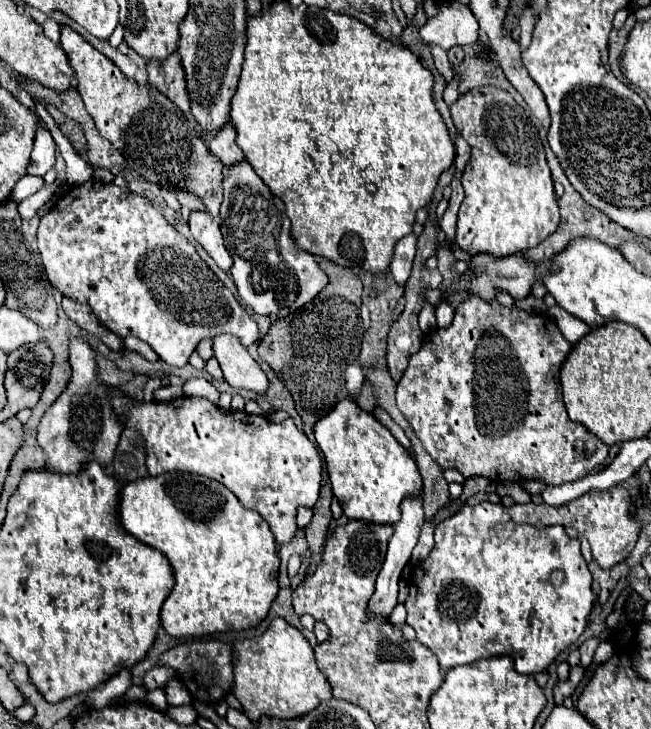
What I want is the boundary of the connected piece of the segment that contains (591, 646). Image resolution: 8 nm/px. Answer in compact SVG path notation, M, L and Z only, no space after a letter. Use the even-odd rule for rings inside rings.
M589 638L589 640L585 640L585 642L579 646L581 664L591 664L591 662L593 662L593 652L595 652L597 646L599 646L599 640L597 640L597 638Z

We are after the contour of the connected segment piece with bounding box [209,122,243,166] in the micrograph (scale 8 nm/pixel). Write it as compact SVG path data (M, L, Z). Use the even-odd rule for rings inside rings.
M227 122L217 134L213 140L209 140L209 148L211 152L215 152L215 156L219 156L219 160L227 164L235 164L235 160L241 160L243 158L243 152L241 148L237 146L235 142L237 138L237 130L231 122Z

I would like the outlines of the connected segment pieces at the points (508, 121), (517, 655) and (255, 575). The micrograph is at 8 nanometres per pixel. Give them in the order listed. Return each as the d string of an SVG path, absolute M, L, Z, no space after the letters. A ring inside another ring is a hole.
M481 86L459 96L459 100L451 106L451 116L459 134L471 144L471 158L463 174L465 198L457 214L455 244L469 254L491 254L495 258L503 258L525 252L551 236L559 226L559 206L545 150L529 112L523 110L509 92L497 86Z
M481 502L477 506L463 506L457 514L451 518L443 520L435 528L435 548L431 550L429 558L421 564L423 570L413 570L411 574L411 586L409 586L409 598L405 602L407 608L407 622L415 628L415 640L427 646L439 660L443 670L451 670L461 664L473 664L475 660L481 658L491 658L491 656L511 656L515 660L515 670L527 676L543 672L569 644L573 644L587 628L589 624L589 614L595 604L595 594L591 586L591 572L587 568L585 558L581 556L579 550L579 540L569 538L565 534L563 526L549 526L549 528L533 528L527 524L515 524L507 512L503 512L501 504L491 504L491 502Z
M183 472L139 478L127 484L119 496L119 520L137 540L161 550L173 566L175 588L161 608L161 624L169 636L201 638L215 632L247 630L267 616L279 592L277 542L265 520L257 512L247 510L223 484Z

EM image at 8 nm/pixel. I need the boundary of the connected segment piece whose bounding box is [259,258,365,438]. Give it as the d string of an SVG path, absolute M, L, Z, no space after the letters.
M321 258L319 266L329 276L329 284L317 298L299 308L299 312L275 320L267 336L259 342L259 358L279 372L279 378L293 396L301 420L307 422L303 430L309 438L313 438L311 430L315 422L323 414L329 414L339 400L347 398L345 368L357 360L365 332L359 316L363 294L361 280L349 268L333 264L331 260Z

